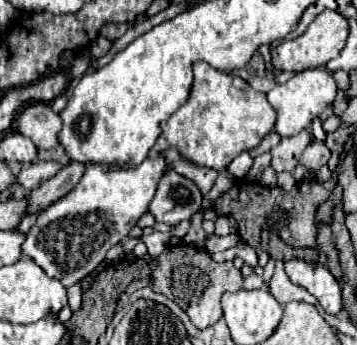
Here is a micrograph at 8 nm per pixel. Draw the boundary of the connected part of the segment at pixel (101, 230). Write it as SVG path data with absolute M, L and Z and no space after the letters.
M165 157L145 159L139 167L133 169L105 169L103 165L93 165L93 163L85 165L85 173L75 185L75 189L67 193L67 197L61 197L59 201L51 203L47 209L39 213L35 225L31 227L31 231L23 241L23 255L31 257L31 261L35 261L47 273L47 277L55 277L57 281L63 281L63 287L75 285L103 261L109 247L117 245L127 237L131 227L147 211L155 195L157 181L165 169L167 169Z

